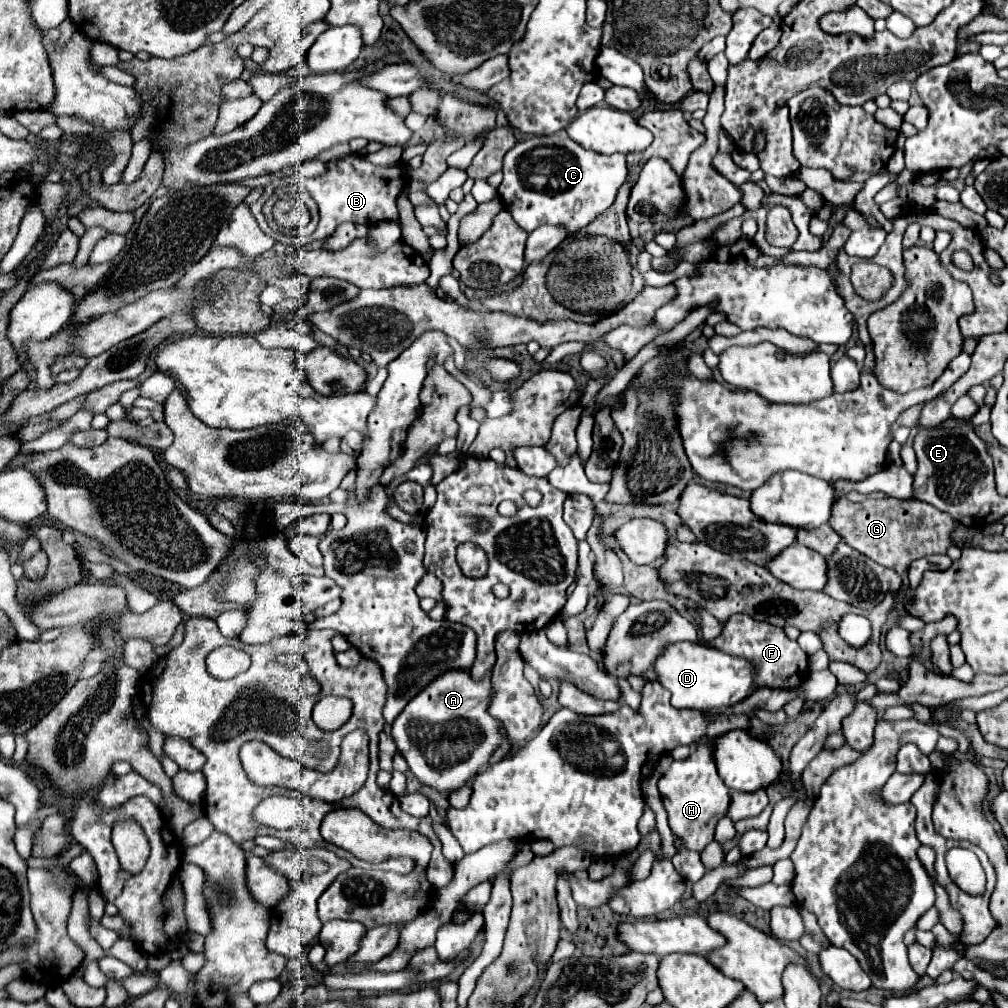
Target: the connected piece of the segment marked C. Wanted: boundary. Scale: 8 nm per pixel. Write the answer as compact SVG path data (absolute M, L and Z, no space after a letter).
M566 134L558 136L532 136L528 140L518 142L504 156L504 180L498 186L498 196L504 202L504 208L512 214L512 218L526 230L532 232L542 224L564 226L568 236L576 234L592 220L596 220L616 198L618 188L624 184L628 168L624 154L598 154L584 150L580 144L574 144Z

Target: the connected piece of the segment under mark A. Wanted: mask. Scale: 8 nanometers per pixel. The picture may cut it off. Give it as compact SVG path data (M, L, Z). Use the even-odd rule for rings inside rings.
M456 668L448 670L442 676L434 678L432 682L406 704L406 708L394 718L392 722L392 736L398 746L398 752L406 758L410 772L426 786L438 790L438 792L454 792L456 788L464 786L474 772L482 770L490 756L496 752L496 748L502 744L506 736L506 728L502 726L500 720L490 716L490 698L492 698L492 684L490 684L492 670L484 674L484 678L474 680L470 674L470 668Z

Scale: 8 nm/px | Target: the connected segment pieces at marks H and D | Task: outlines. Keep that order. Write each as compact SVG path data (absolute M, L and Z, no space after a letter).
M710 742L692 750L686 760L676 760L668 772L658 780L658 792L668 812L668 824L674 836L680 838L682 848L686 850L704 850L714 840L716 822L726 816L730 804L730 790L718 776L716 764L710 756Z
M702 642L668 644L664 652L656 658L654 672L656 680L672 694L674 708L690 708L700 712L734 706L742 702L754 686L752 666L746 660L728 656Z

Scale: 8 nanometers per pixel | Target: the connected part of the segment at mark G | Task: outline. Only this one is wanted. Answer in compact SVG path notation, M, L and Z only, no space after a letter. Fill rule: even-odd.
M842 496L834 500L832 516L828 522L848 546L900 574L906 572L912 560L918 560L928 554L946 554L946 548L952 546L950 532L956 526L956 522L948 514L942 514L934 506L914 498L912 500L868 498L860 504L854 504Z

